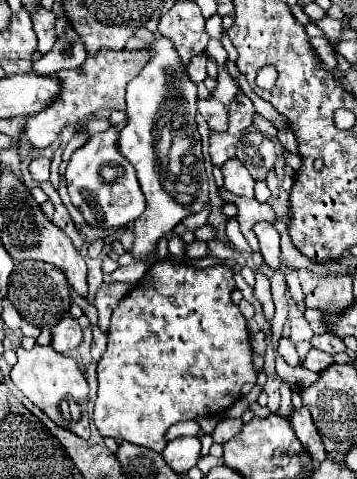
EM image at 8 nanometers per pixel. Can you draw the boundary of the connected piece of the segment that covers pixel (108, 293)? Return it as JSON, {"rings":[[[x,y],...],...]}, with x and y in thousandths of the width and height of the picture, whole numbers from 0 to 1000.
{"rings":[[[286,591],[280,595],[263,637],[275,645],[275,678],[280,678],[286,695],[297,695],[297,687],[303,687],[314,645],[364,608],[370,608],[370,591]]]}

